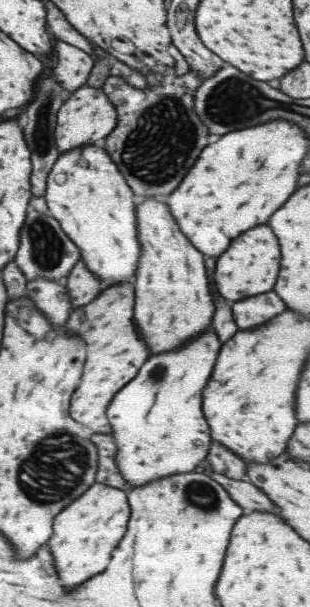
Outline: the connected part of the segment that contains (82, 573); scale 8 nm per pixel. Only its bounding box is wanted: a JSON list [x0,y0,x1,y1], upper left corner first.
[45,481,129,587]

